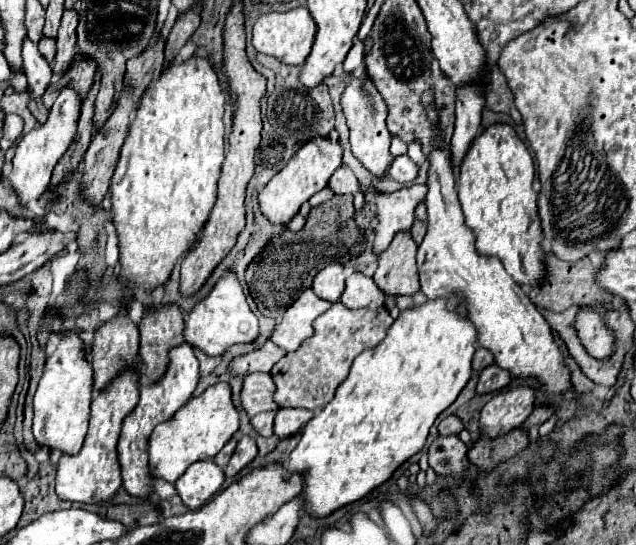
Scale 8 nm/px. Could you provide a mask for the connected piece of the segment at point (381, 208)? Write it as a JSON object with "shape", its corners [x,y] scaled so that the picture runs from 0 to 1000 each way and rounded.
{"shape":[[[659,338],[631,345],[631,349],[615,352],[615,356],[596,352],[586,341],[574,349],[574,374],[571,374],[568,385],[558,389],[558,407],[568,422],[586,422],[590,426],[590,440],[586,440],[586,466],[590,470],[596,470],[599,462],[608,459],[612,444],[618,440],[618,433],[624,426],[646,418],[653,378],[668,367],[668,356],[671,356],[671,341],[659,341]]]}

